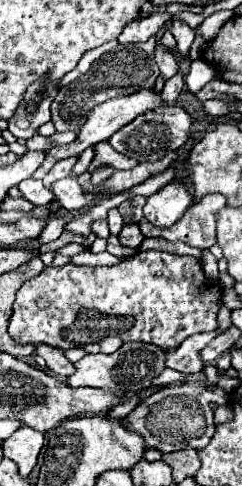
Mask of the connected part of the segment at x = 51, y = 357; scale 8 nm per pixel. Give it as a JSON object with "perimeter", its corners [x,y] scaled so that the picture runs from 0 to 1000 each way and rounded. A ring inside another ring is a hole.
{"perimeter":[[[153,710],[153,722],[145,722],[161,735],[186,739],[194,755],[252,780],[302,772],[310,755],[302,747],[269,735],[269,726],[252,718],[227,718],[227,714],[202,714],[202,710]]]}

